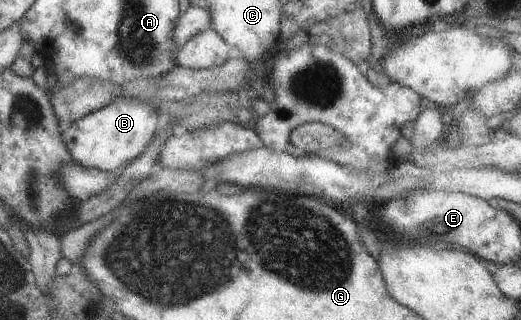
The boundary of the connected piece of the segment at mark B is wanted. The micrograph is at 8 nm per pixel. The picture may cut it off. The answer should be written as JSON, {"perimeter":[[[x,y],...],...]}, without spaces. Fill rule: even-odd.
{"perimeter":[[[133,97],[133,100],[111,101],[100,109],[83,115],[73,121],[60,134],[60,138],[74,163],[83,168],[112,172],[137,158],[145,150],[160,124],[157,112],[147,102]]]}

